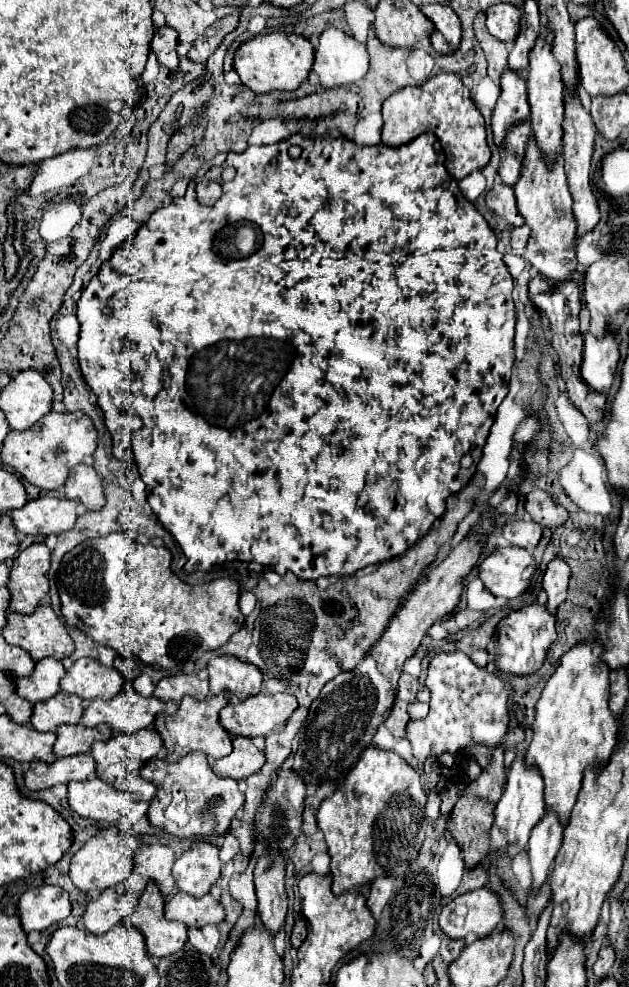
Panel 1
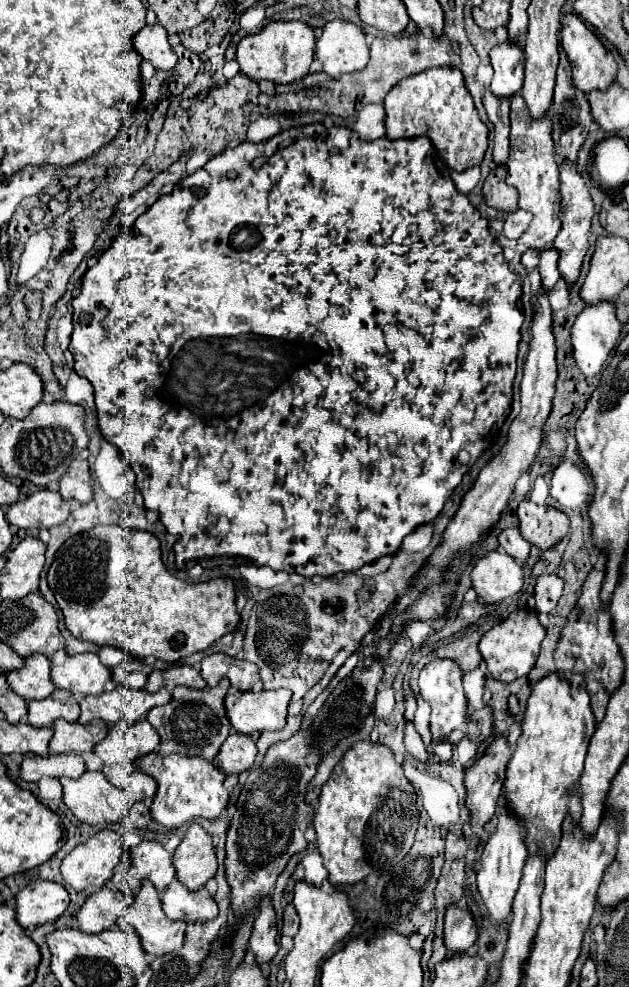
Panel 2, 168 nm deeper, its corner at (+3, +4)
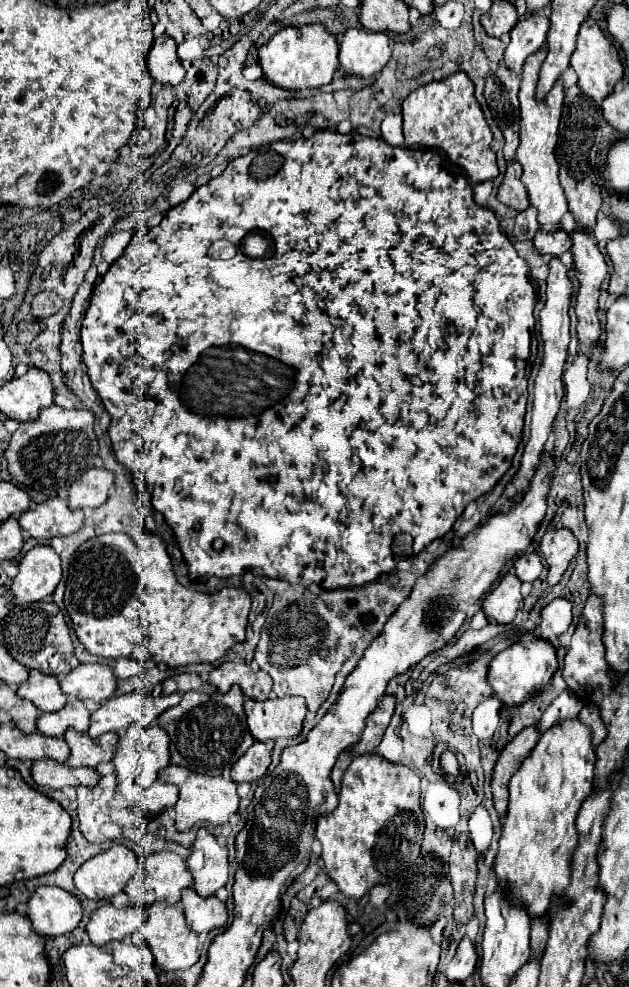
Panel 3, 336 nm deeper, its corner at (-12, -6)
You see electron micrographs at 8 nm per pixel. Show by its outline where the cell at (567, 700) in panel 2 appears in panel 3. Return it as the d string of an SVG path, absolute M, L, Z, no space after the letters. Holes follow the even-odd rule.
M568 720L552 726L540 736L530 756L510 780L510 804L494 856L494 874L498 880L506 882L506 894L514 894L514 900L522 904L530 916L542 916L552 898L560 896L570 884L568 854L572 854L572 846L576 846L574 820L582 802L588 798L588 790L592 790L594 762L596 754L592 746L592 734L588 734L586 726L580 726L580 720Z

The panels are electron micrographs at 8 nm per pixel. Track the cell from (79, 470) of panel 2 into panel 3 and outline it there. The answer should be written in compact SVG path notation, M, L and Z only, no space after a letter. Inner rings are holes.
M92 468L82 474L80 480L70 486L70 506L72 508L98 508L106 502L108 492L114 484L114 474L106 468Z

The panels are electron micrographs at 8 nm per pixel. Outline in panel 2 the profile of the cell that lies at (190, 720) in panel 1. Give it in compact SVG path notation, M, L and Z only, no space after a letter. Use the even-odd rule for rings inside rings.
M221 680L215 688L193 690L187 686L177 686L173 690L173 700L165 706L157 706L149 712L147 720L157 728L161 736L161 754L181 754L181 756L201 756L205 760L213 760L217 756L221 744L231 732L231 724L227 720L223 698L229 690L229 680Z

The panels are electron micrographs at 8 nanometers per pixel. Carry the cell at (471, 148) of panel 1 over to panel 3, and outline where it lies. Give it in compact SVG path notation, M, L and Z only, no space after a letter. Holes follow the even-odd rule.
M454 72L444 80L430 82L410 92L402 104L406 146L440 148L448 158L460 164L474 184L498 176L496 154L490 150L492 130L484 120L482 108L474 98L474 84L464 72Z

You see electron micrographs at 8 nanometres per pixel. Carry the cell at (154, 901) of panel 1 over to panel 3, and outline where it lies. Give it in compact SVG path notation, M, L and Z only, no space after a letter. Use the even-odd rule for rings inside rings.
M154 902L148 910L148 918L142 924L142 936L148 942L156 966L160 970L186 970L198 962L198 934L186 924L184 910L180 906L164 906L164 902Z

